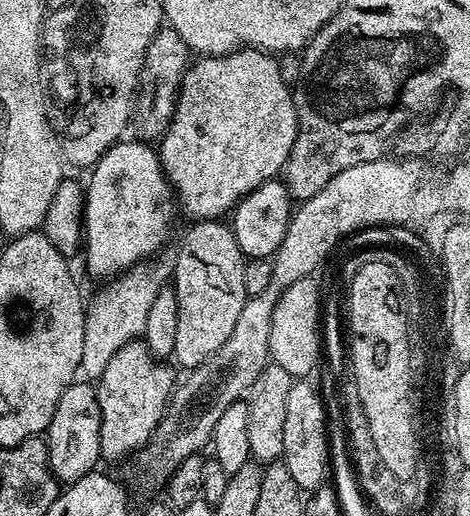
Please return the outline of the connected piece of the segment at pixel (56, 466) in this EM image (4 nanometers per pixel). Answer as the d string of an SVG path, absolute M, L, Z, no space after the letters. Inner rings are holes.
M74 381L67 389L63 389L63 397L59 397L59 405L55 405L47 432L49 468L62 484L79 481L79 477L98 466L101 459L100 428L101 414L96 386L89 381Z

